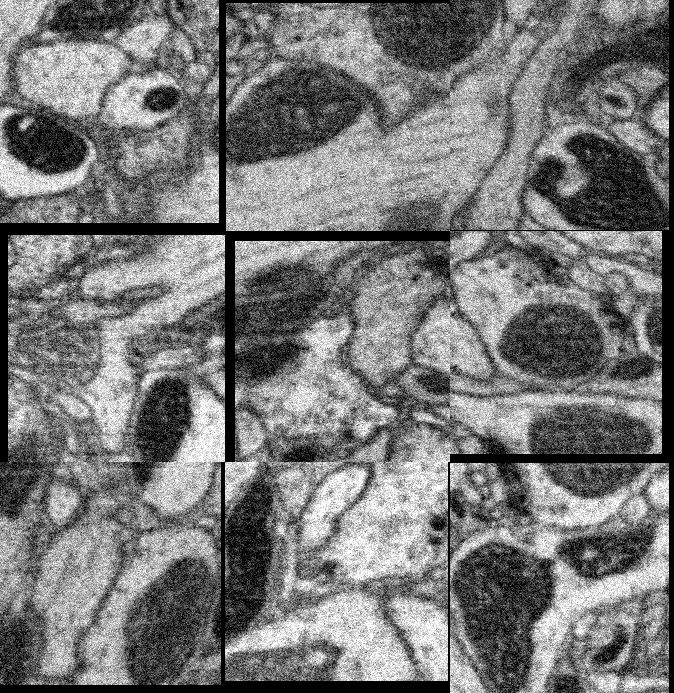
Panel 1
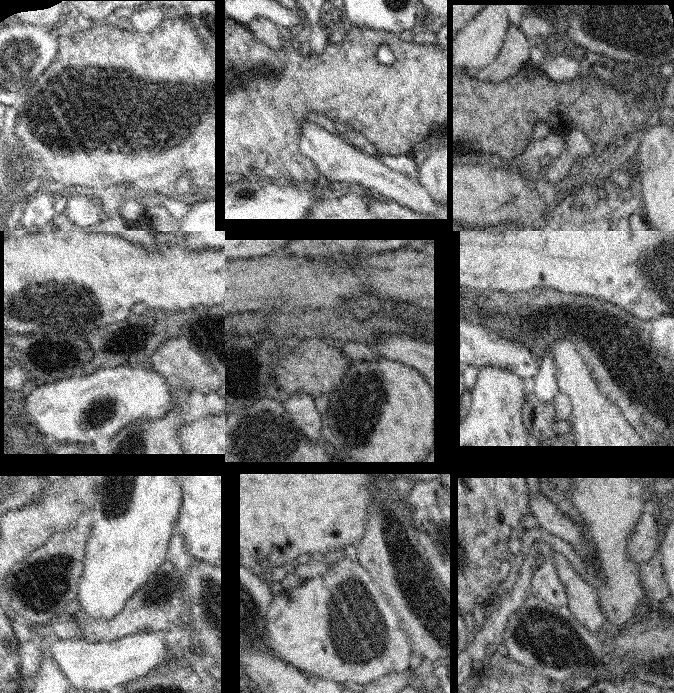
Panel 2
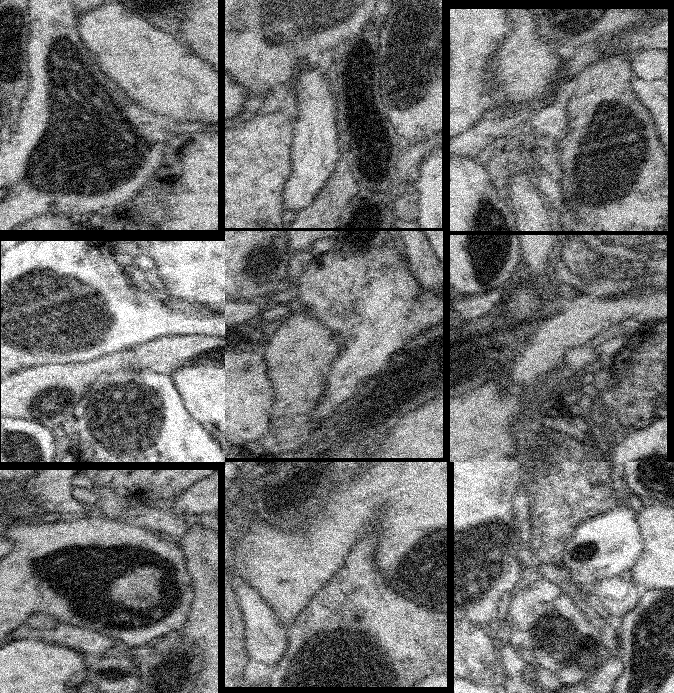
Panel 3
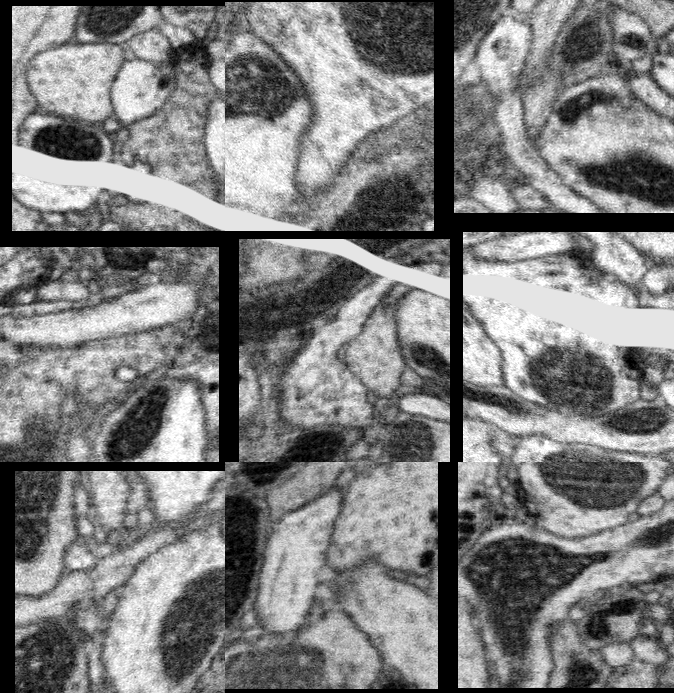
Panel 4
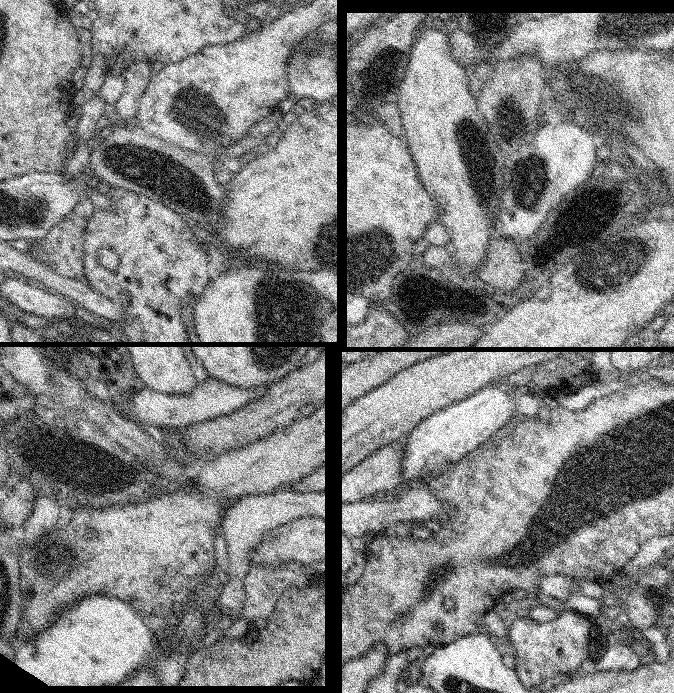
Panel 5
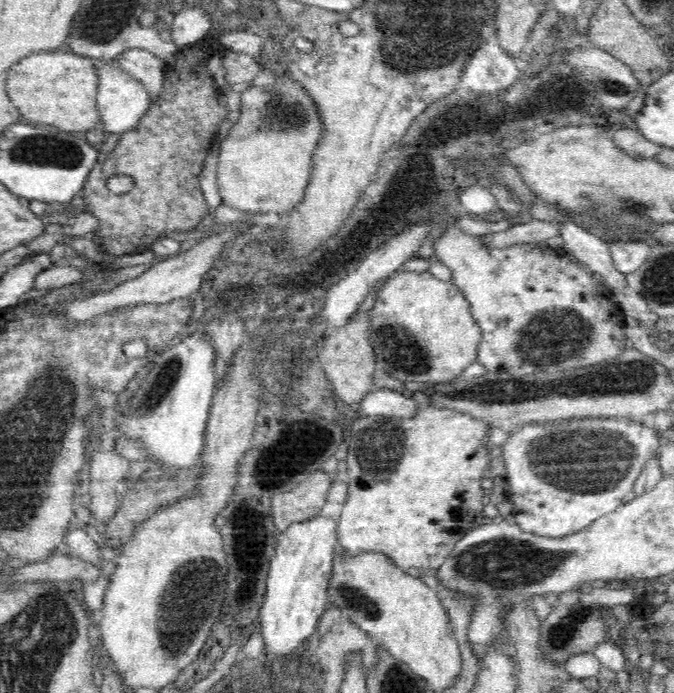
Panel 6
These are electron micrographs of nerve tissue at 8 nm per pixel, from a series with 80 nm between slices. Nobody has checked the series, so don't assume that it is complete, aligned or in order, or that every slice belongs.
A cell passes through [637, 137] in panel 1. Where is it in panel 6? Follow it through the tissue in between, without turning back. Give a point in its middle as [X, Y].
[630, 140]

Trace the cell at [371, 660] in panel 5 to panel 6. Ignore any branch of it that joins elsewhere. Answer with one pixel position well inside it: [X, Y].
[147, 69]

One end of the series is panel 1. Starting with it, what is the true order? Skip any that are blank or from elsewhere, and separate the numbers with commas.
1, 3, 4, 6, 2, 5

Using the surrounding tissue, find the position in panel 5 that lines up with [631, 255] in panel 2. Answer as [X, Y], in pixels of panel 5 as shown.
[119, 545]

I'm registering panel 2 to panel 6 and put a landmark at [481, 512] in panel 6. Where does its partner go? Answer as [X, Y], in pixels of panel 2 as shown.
[273, 567]

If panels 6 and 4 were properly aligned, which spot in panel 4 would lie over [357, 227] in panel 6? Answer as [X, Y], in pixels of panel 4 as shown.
[338, 221]

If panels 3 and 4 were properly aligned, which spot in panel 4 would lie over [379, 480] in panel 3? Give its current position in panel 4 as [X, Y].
[312, 199]

